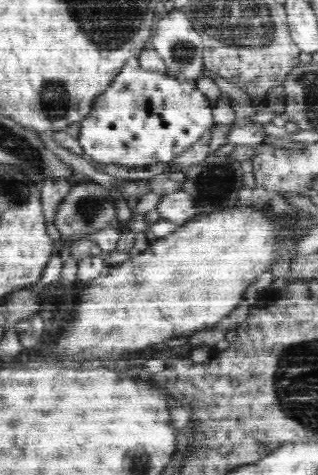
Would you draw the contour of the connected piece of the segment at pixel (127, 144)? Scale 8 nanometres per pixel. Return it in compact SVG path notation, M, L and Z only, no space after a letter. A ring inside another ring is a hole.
M126 63L104 94L99 94L95 98L91 113L81 124L80 144L86 150L85 156L96 160L94 163L144 167L156 163L167 164L178 157L195 143L201 134L215 126L215 119L213 104L208 101L208 96L204 92L198 90L196 84L154 72L144 68L142 64L130 66Z

